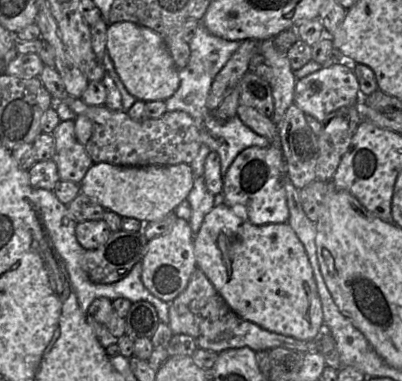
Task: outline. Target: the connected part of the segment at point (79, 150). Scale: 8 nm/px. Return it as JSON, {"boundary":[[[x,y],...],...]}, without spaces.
{"boundary":[[[75,120],[60,121],[51,133],[55,140],[53,161],[57,165],[60,180],[80,184],[93,161],[75,134]]]}

